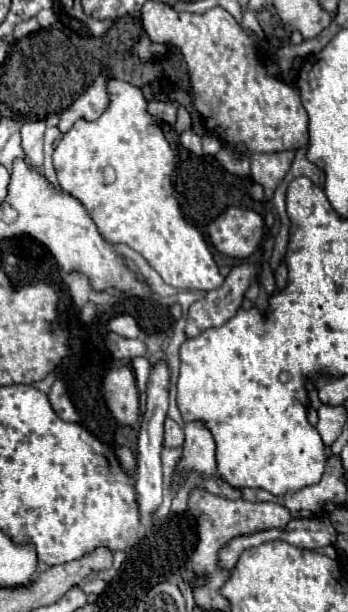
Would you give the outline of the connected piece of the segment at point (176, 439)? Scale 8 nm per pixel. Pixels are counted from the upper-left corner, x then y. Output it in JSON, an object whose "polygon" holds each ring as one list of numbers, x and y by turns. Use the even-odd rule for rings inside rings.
{"polygon":[[166,418,166,424,164,424,164,446,166,448,174,448,174,446,182,446,182,444,184,444,182,426,178,426,172,418]]}

